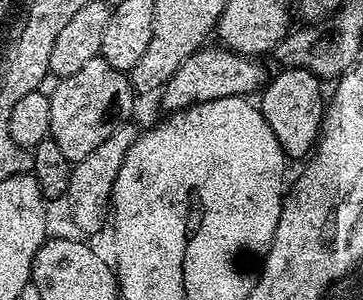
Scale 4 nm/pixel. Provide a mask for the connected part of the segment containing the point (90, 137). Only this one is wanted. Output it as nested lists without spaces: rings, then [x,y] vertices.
[[[102,57],[90,60],[74,76],[61,78],[55,84],[50,90],[50,136],[62,148],[62,156],[73,164],[94,152],[110,132],[125,125],[138,101],[131,77]]]

